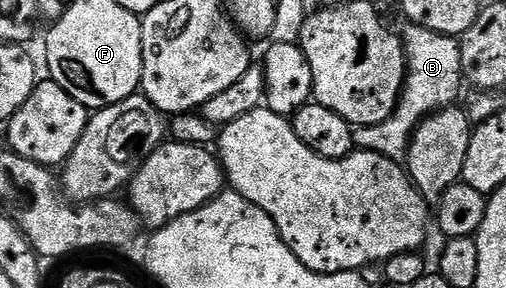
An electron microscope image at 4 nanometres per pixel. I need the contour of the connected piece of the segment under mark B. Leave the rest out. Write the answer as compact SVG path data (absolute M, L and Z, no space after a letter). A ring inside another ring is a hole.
M411 23L406 27L401 34L407 57L406 83L398 99L397 109L393 111L392 117L386 118L380 125L360 127L354 132L354 143L359 150L379 152L398 162L407 158L412 134L420 122L435 111L455 104L461 87L464 87L459 40Z

